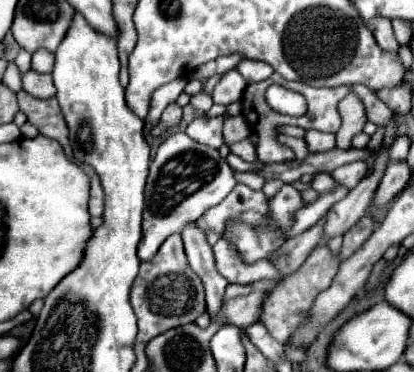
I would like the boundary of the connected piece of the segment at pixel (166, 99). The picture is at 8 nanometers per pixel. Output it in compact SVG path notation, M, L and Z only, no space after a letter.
M175 79L163 87L159 87L153 97L151 97L151 107L149 107L149 113L145 117L145 127L153 127L155 123L159 123L159 117L163 113L163 109L173 103L181 93L183 93L183 87L185 87L185 79Z

